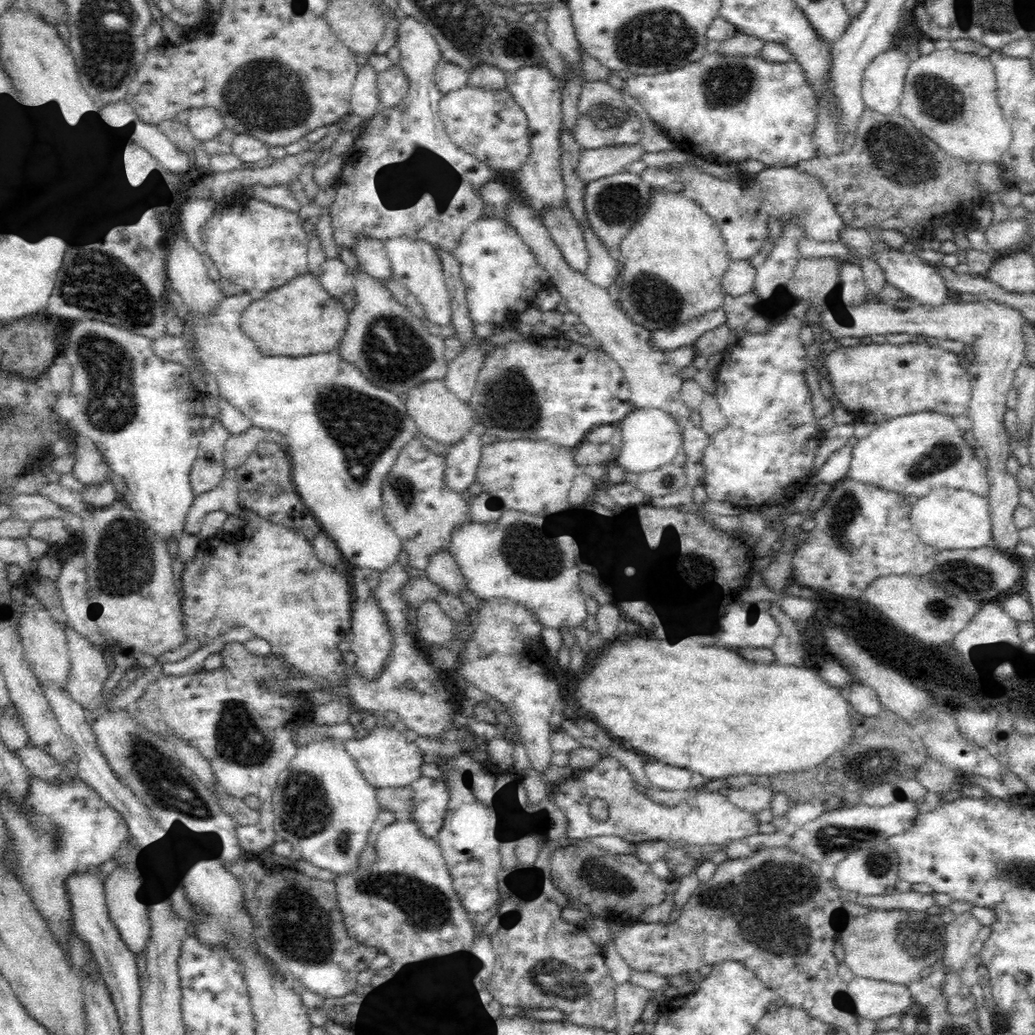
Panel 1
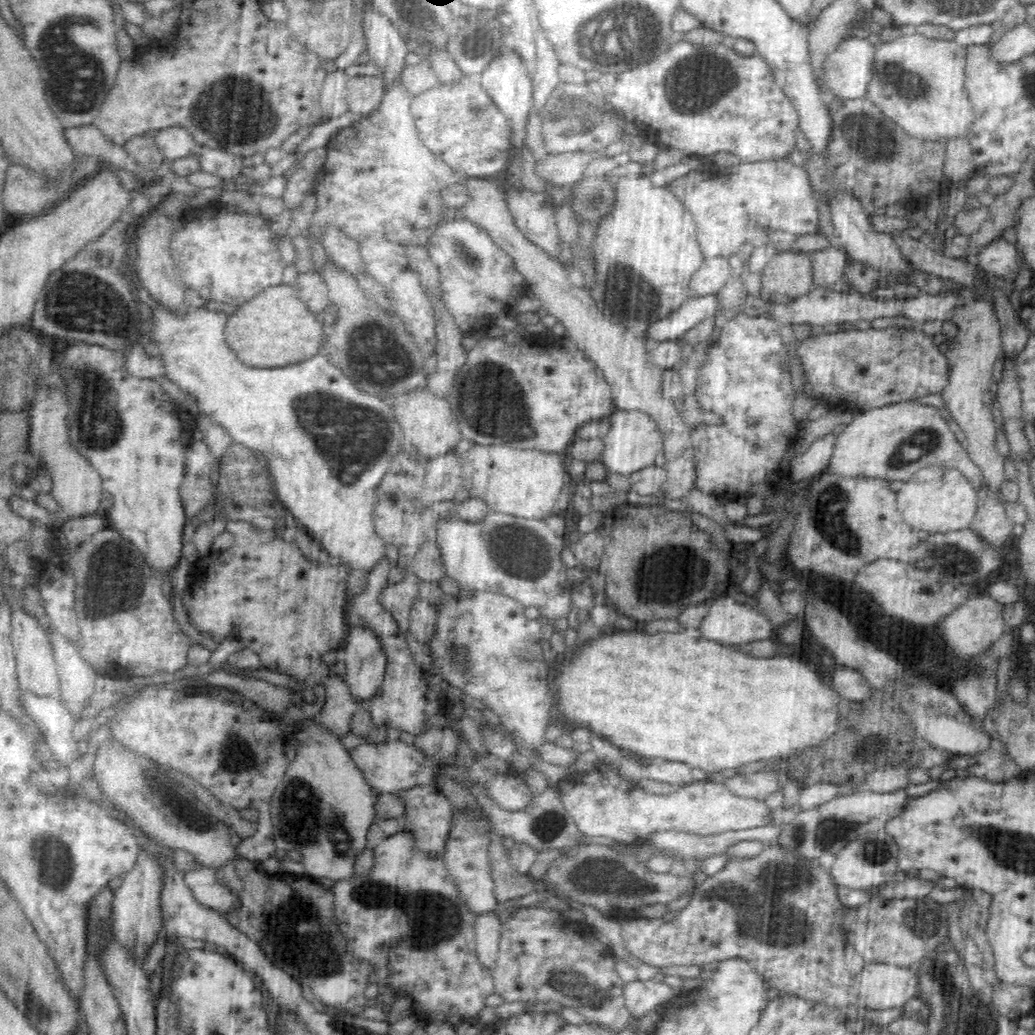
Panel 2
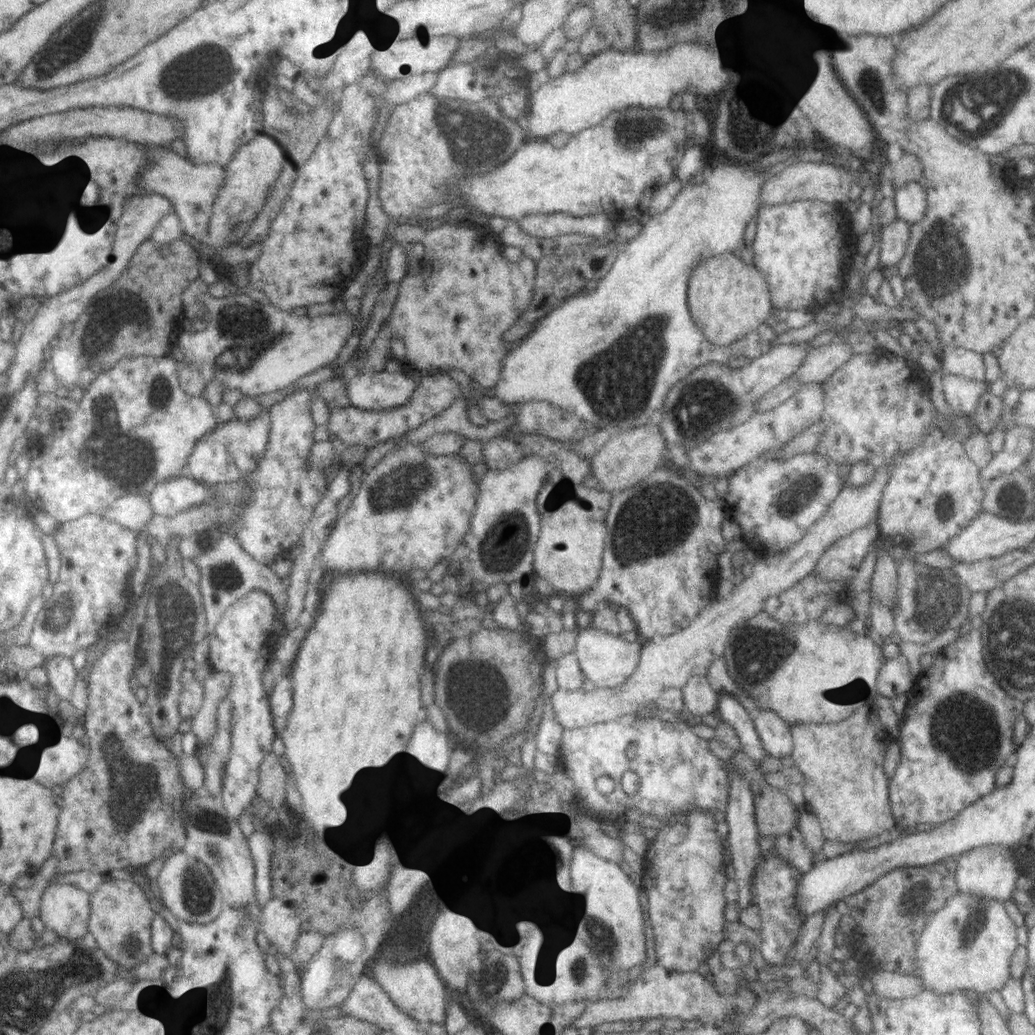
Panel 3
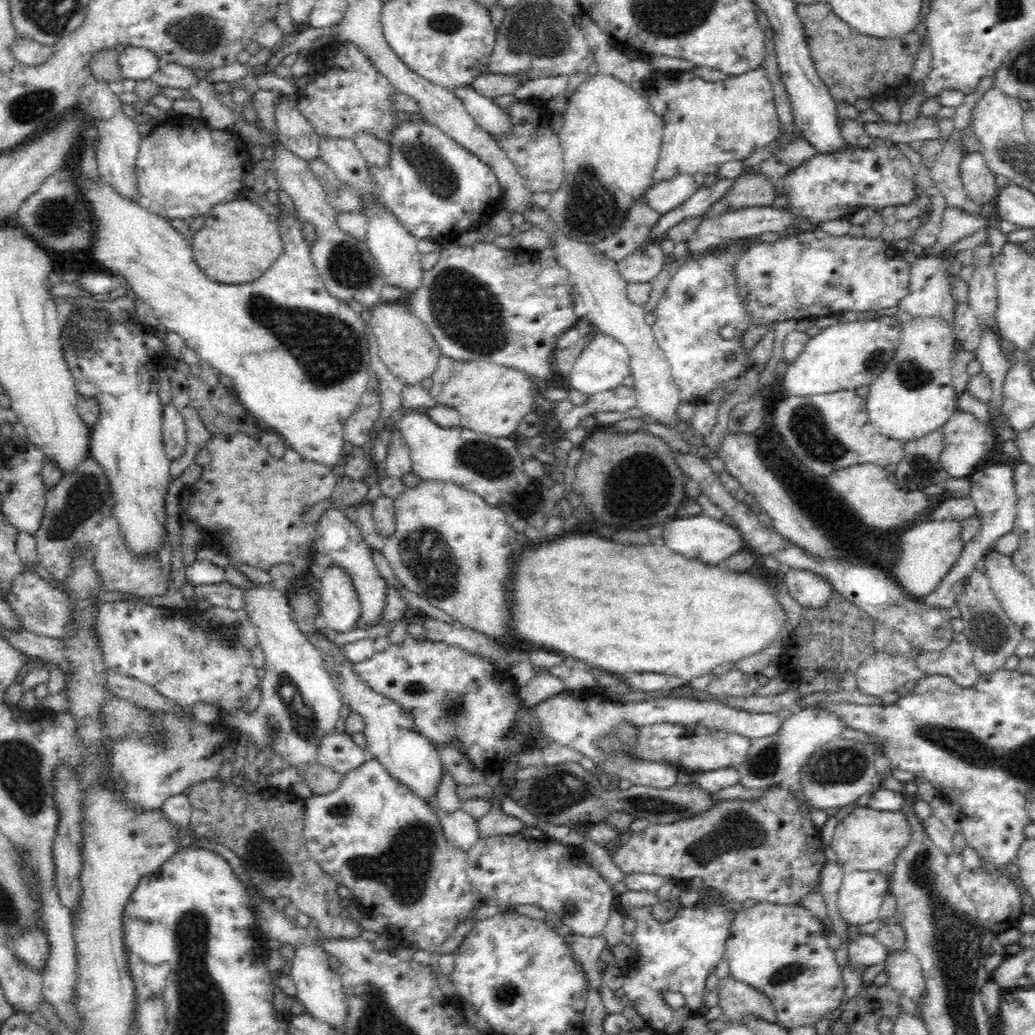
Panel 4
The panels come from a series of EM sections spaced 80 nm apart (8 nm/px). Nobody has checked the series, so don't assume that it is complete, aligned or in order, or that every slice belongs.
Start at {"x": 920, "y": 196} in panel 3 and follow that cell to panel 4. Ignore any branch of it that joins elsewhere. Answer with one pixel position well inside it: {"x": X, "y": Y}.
{"x": 140, "y": 64}

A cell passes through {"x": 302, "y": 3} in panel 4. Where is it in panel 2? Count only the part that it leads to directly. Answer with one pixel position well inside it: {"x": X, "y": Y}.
{"x": 334, "y": 96}

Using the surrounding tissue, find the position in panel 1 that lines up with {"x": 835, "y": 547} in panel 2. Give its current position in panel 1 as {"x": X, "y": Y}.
{"x": 845, "y": 557}

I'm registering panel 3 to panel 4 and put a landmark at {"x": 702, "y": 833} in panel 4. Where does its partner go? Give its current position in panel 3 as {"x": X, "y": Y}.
{"x": 131, "y": 749}

